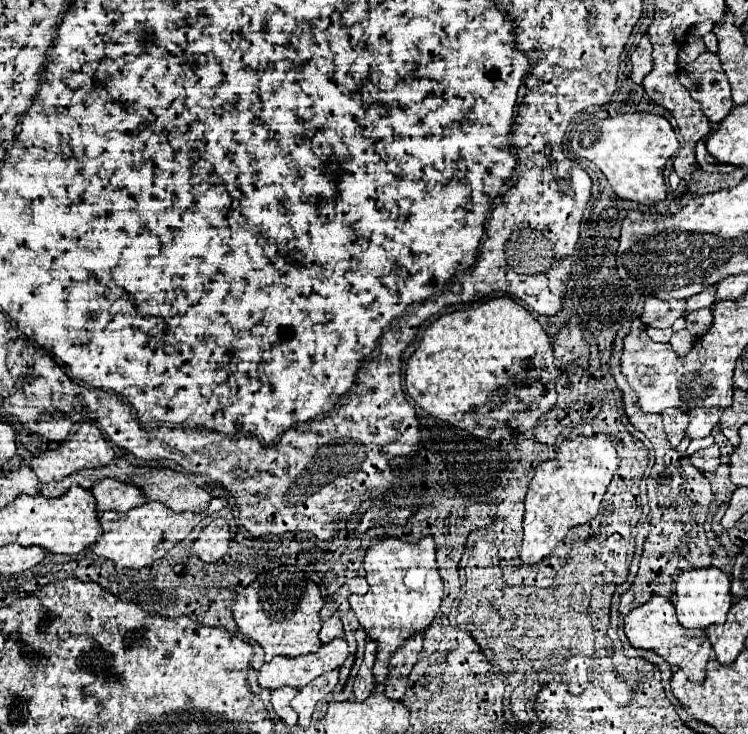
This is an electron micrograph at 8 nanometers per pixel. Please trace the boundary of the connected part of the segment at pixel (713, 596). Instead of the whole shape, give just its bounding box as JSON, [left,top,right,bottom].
[676,567,732,629]

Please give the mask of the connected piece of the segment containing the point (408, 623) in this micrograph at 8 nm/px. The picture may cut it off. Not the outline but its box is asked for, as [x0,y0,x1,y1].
[348,535,444,685]

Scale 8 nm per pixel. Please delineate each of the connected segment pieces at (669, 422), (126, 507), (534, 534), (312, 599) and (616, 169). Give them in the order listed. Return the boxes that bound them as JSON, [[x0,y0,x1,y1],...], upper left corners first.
[[662,409,688,449],[92,479,146,511],[520,435,618,563],[234,565,324,661],[572,113,678,205]]

